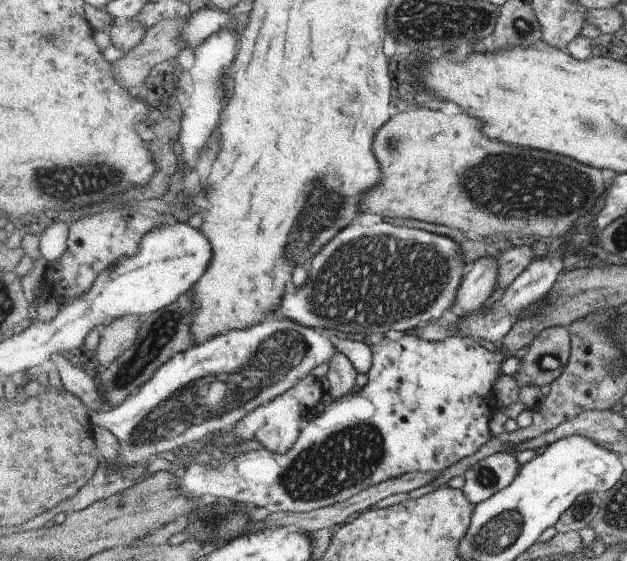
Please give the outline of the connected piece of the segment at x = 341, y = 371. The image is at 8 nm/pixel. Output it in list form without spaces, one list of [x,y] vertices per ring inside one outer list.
[[[336,352],[328,361],[327,380],[329,381],[328,393],[333,400],[348,396],[356,385],[357,369],[347,355]]]

